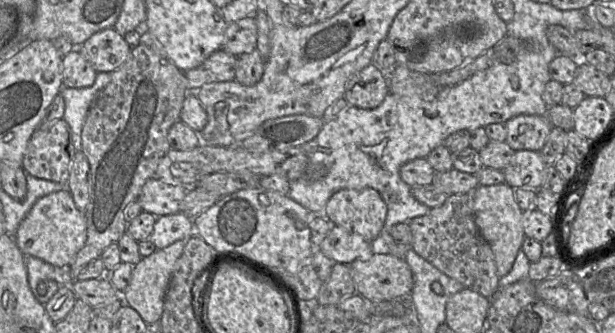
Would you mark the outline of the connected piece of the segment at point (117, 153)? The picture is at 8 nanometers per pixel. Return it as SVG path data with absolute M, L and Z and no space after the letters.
M145 29L140 37L140 42L131 51L126 61L115 71L111 73L111 79L104 89L98 94L96 100L92 104L84 125L81 131L81 151L85 155L89 163L89 202L85 208L84 215L86 218L86 233L87 239L85 245L77 253L73 263L69 266L70 274L72 275L72 282L76 280L76 275L80 270L91 260L101 258L104 250L113 243L117 243L127 229L127 222L125 221L125 209L134 201L137 201L142 187L149 180L152 179L162 157L171 149L168 142L168 132L173 124L180 121L180 112L183 102L188 94L188 82L183 71L178 69L164 54L164 51L159 49L154 37Z

